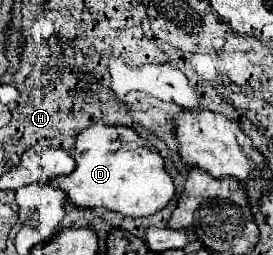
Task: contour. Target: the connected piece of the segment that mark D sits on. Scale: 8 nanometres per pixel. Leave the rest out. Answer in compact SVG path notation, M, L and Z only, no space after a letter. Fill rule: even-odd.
M97 122L77 136L73 158L77 168L67 176L53 178L51 186L63 190L79 208L105 206L123 216L141 218L163 210L175 196L175 184L165 170L163 156L133 128Z

